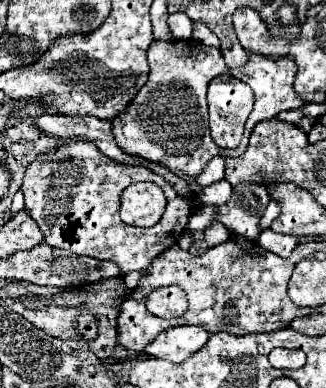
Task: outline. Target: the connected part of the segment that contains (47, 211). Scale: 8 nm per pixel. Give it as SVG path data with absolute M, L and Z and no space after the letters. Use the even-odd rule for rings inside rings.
M69 142L61 144L55 154L39 156L29 164L21 190L25 194L25 210L37 222L49 246L69 250L77 256L111 260L127 274L131 270L145 270L153 258L181 238L191 204L171 186L145 166L125 166L101 156L95 144ZM133 182L155 182L167 196L165 216L151 228L127 226L119 218L121 192Z

